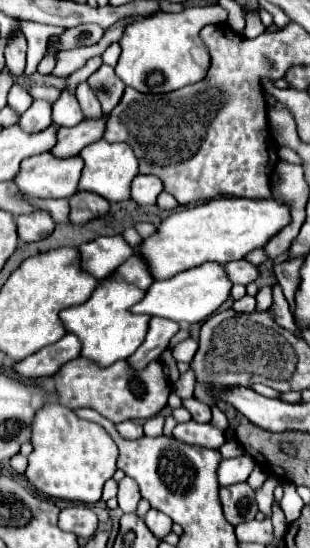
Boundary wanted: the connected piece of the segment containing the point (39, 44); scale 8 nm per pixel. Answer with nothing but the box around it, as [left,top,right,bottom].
[21,21,64,71]

